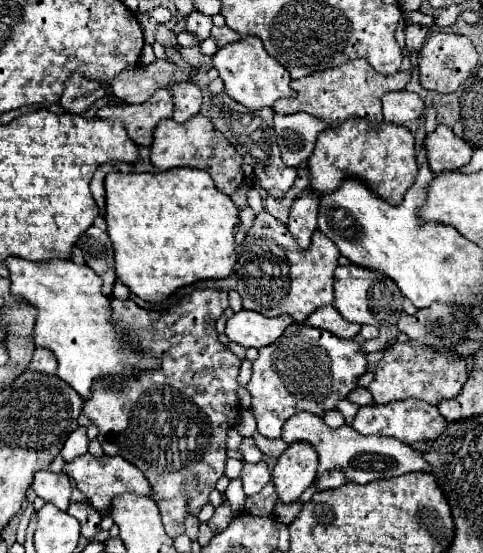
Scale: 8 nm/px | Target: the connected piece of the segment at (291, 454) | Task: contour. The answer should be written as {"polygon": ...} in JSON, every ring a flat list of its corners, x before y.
{"polygon":[[296,442,284,450,272,470,272,484,278,494,278,502,292,504,300,494,312,486,316,478,318,456,310,444]]}

